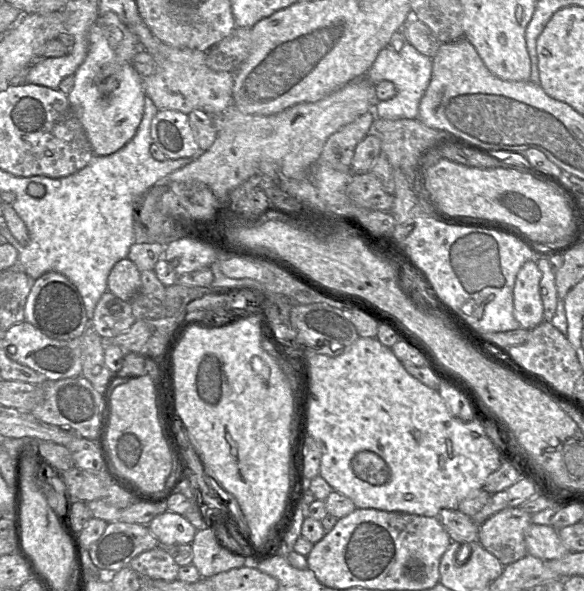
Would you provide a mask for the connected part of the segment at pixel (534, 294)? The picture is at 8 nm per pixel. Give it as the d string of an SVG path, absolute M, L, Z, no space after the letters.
M527 261L519 270L513 289L513 315L522 328L532 330L544 321L540 296L542 273L536 261Z

